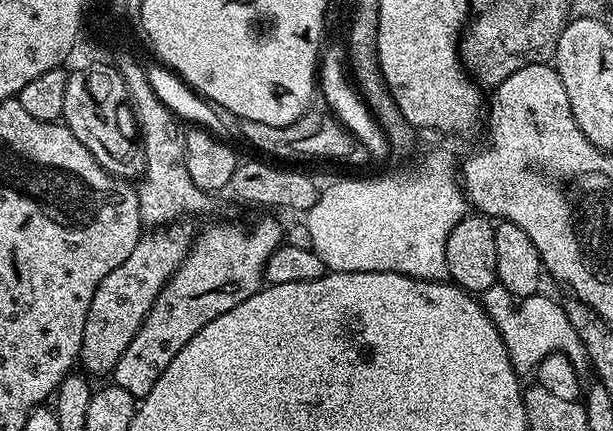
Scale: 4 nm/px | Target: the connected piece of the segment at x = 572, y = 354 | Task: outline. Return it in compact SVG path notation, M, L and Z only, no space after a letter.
M497 282L479 298L487 316L497 326L498 333L505 342L506 352L515 371L520 374L532 373L547 355L557 352L567 355L568 360L578 368L588 363L584 343L581 342L577 330L574 330L573 324L569 322L564 305L544 294L538 292L529 296L513 295L503 284Z

